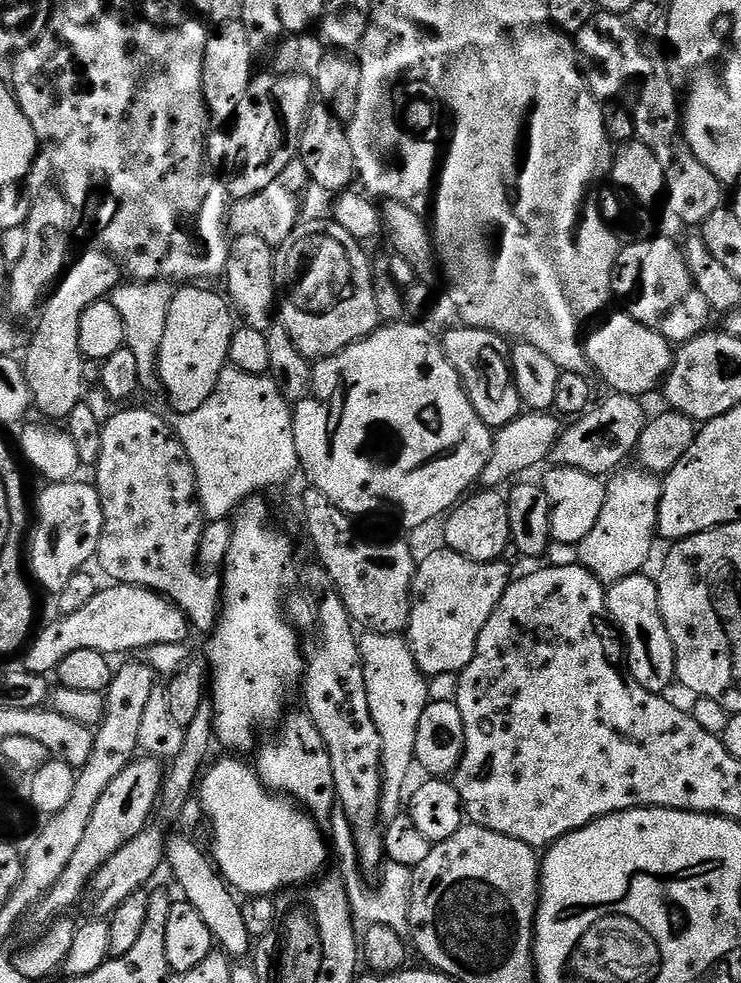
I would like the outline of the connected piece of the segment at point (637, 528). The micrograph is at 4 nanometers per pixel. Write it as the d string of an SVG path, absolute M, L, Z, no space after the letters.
M639 466L627 468L607 481L608 493L602 506L602 514L598 514L594 530L590 530L590 534L582 538L579 546L557 540L548 544L544 556L549 567L581 563L608 586L617 584L627 576L635 576L643 569L640 567L652 556L652 543L657 543L658 540L656 523L660 509L662 480L659 475Z

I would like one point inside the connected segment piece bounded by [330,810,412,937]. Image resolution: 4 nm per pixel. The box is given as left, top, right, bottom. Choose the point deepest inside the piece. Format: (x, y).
(389, 904)

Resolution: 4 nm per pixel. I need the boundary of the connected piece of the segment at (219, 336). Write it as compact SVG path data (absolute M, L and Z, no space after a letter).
M180 286L176 288L170 314L166 318L166 332L162 334L158 371L162 392L177 408L177 413L193 412L214 394L220 372L228 364L230 338L234 331L233 309L223 295L211 292L208 286Z

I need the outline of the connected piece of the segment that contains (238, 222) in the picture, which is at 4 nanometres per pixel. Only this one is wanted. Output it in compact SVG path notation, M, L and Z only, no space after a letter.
M299 158L288 166L260 193L235 201L230 208L230 228L236 236L257 236L273 246L290 238L290 234L301 223L300 211L304 208L304 191L310 188L308 171Z

